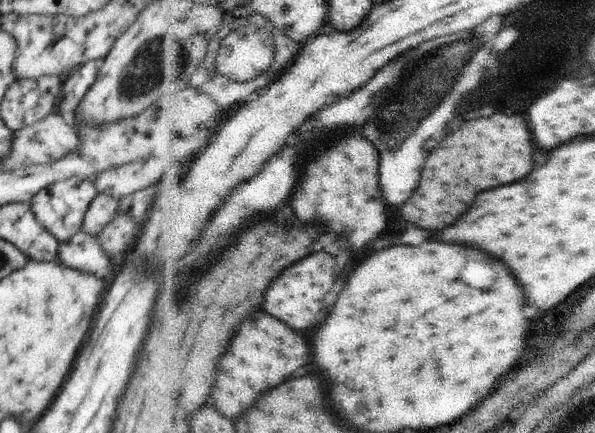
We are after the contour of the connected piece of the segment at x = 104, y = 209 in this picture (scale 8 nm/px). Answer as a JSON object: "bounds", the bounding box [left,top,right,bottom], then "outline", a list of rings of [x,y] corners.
{"bounds":[80,195,120,236],"outline":[[[96,195],[88,206],[88,212],[84,214],[80,231],[86,232],[90,236],[98,234],[102,228],[114,220],[118,213],[118,206],[120,206],[119,198],[112,198],[112,195]]]}

